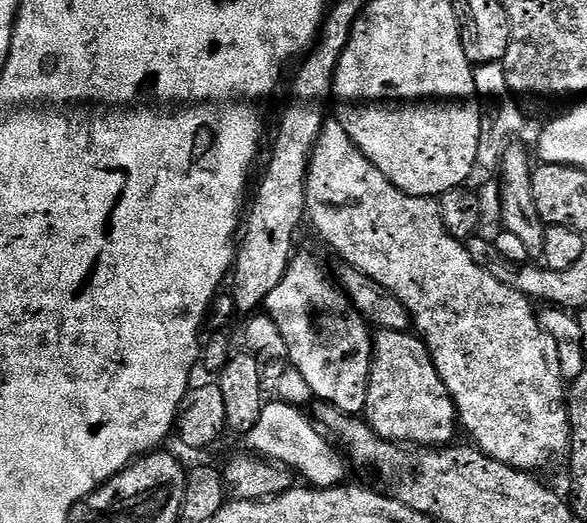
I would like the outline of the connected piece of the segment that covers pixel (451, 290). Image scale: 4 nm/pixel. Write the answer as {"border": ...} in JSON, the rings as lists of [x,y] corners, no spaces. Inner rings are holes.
{"border":[[[328,119],[324,122],[323,130],[313,147],[307,171],[307,217],[309,225],[319,232],[320,239],[333,252],[340,253],[346,264],[369,275],[369,279],[377,279],[377,283],[381,283],[381,287],[393,291],[393,295],[397,295],[397,299],[401,299],[401,303],[411,316],[414,332],[427,344],[433,363],[437,367],[437,375],[441,375],[441,383],[445,383],[445,387],[453,399],[458,424],[462,428],[463,425],[467,428],[468,435],[472,437],[468,438],[484,455],[497,459],[514,469],[540,471],[539,469],[549,468],[554,461],[559,461],[562,457],[564,460],[570,454],[571,425],[567,422],[567,403],[565,382],[561,375],[561,359],[557,355],[557,343],[553,343],[551,336],[541,327],[536,306],[531,298],[513,291],[513,287],[505,287],[505,283],[501,283],[501,279],[493,279],[493,275],[489,275],[489,271],[477,267],[477,263],[473,263],[473,259],[469,255],[466,244],[453,239],[453,235],[449,235],[449,231],[445,231],[445,223],[441,223],[438,200],[433,197],[414,197],[401,191],[393,183],[389,183],[389,179],[385,179],[385,175],[381,175],[381,171],[377,171],[377,167],[373,167],[373,163],[369,163],[367,156],[357,145],[352,143],[351,137],[338,119]]]}

